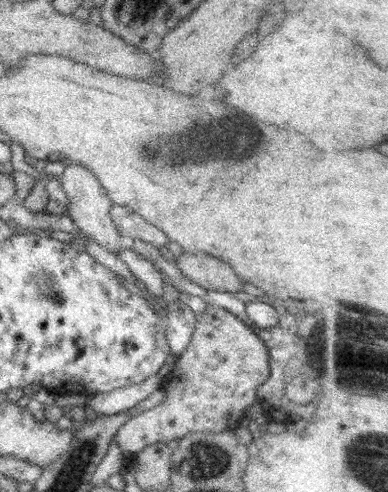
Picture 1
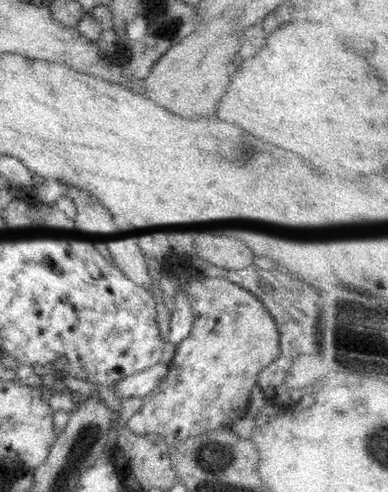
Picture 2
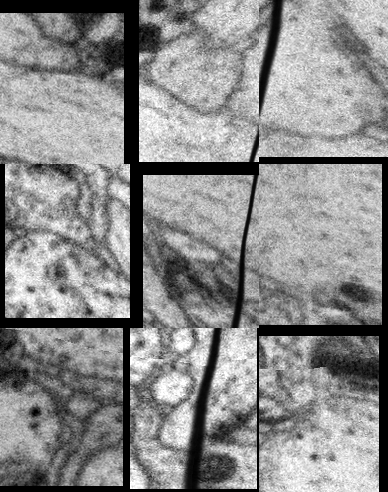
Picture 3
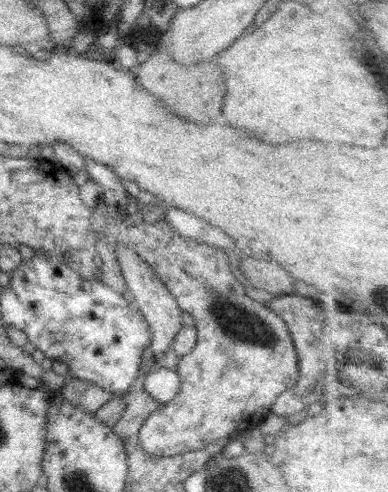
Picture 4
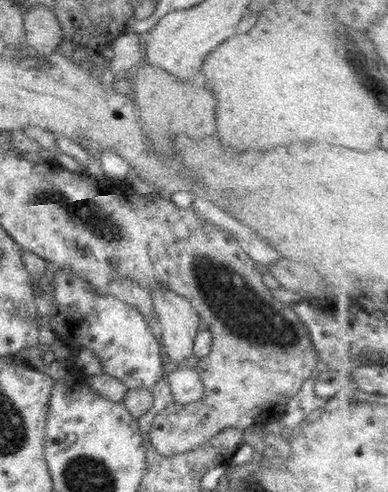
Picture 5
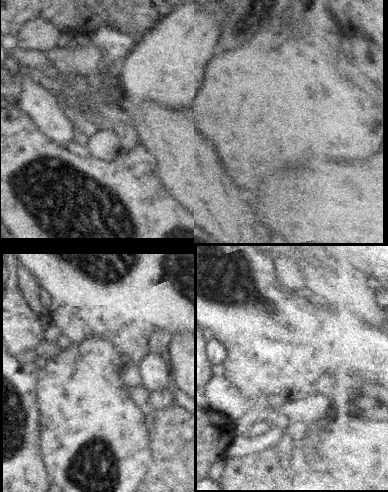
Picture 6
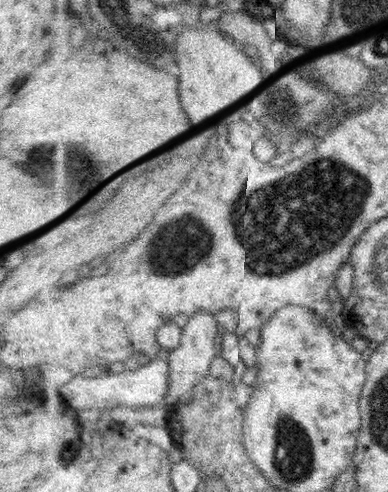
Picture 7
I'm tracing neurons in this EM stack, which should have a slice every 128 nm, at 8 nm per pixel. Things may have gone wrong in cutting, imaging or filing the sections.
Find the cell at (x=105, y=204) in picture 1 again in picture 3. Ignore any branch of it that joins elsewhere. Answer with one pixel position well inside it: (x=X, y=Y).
(x=123, y=238)

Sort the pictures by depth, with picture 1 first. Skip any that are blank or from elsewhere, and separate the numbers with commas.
1, 2, 3, 4, 5, 6, 7

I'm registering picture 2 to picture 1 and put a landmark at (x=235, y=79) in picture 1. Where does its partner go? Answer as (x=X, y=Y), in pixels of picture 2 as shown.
(x=236, y=93)

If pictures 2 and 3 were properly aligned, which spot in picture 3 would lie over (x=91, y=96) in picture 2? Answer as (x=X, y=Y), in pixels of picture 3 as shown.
(x=83, y=98)

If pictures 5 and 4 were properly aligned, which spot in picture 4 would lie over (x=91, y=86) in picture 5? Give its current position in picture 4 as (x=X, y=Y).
(x=102, y=85)

